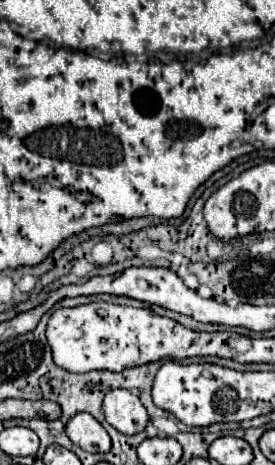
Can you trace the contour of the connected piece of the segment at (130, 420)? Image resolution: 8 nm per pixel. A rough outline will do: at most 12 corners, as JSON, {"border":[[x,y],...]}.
{"border":[[110,390],[104,416],[122,434],[148,424],[146,408],[130,390]]}

